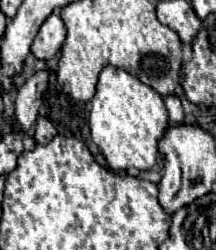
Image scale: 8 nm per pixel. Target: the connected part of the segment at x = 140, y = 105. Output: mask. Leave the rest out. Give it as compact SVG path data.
M105 67L99 75L97 93L91 105L91 139L105 155L109 169L125 171L129 167L135 167L139 171L147 171L157 163L157 141L161 141L161 133L165 133L165 129L169 127L167 109L159 93L143 85L137 77L129 75L123 69Z

